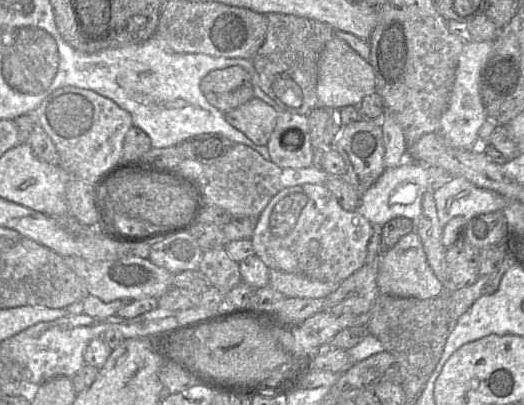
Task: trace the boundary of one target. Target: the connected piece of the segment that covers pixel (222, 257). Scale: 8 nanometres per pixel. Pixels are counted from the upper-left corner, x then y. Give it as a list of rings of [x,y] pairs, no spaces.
[[[225,248],[204,250],[199,270],[219,289],[231,290],[242,282],[239,263],[231,258]]]

